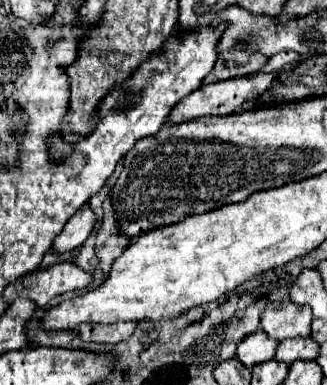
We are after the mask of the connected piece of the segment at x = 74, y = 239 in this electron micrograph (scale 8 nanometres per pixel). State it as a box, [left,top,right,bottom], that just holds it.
[54,205,96,253]

